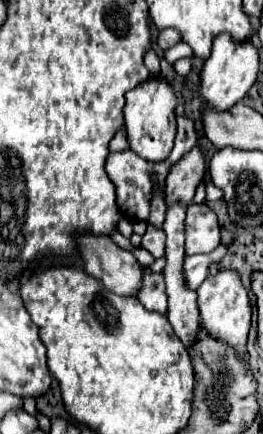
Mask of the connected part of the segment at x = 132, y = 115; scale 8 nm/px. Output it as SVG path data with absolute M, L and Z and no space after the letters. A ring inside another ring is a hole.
M149 77L137 89L125 95L125 127L129 137L129 147L149 161L161 161L173 149L175 139L175 107L177 95L165 77Z

